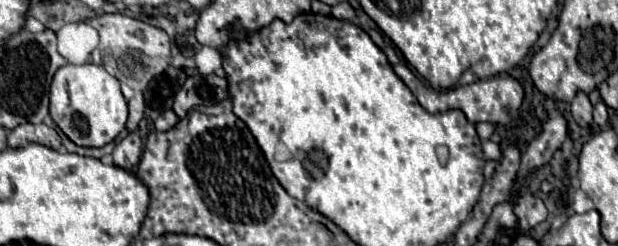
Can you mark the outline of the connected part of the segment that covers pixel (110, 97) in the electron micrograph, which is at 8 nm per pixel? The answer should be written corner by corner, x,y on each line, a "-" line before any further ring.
63,65
51,83
51,117
57,127
81,147
103,147
111,143
125,127
127,101
119,89
119,81
101,65

